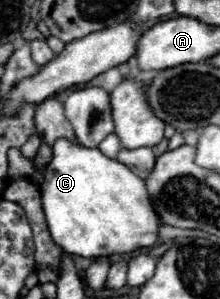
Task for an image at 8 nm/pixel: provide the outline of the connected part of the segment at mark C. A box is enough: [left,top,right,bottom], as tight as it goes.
[41,138,159,258]

